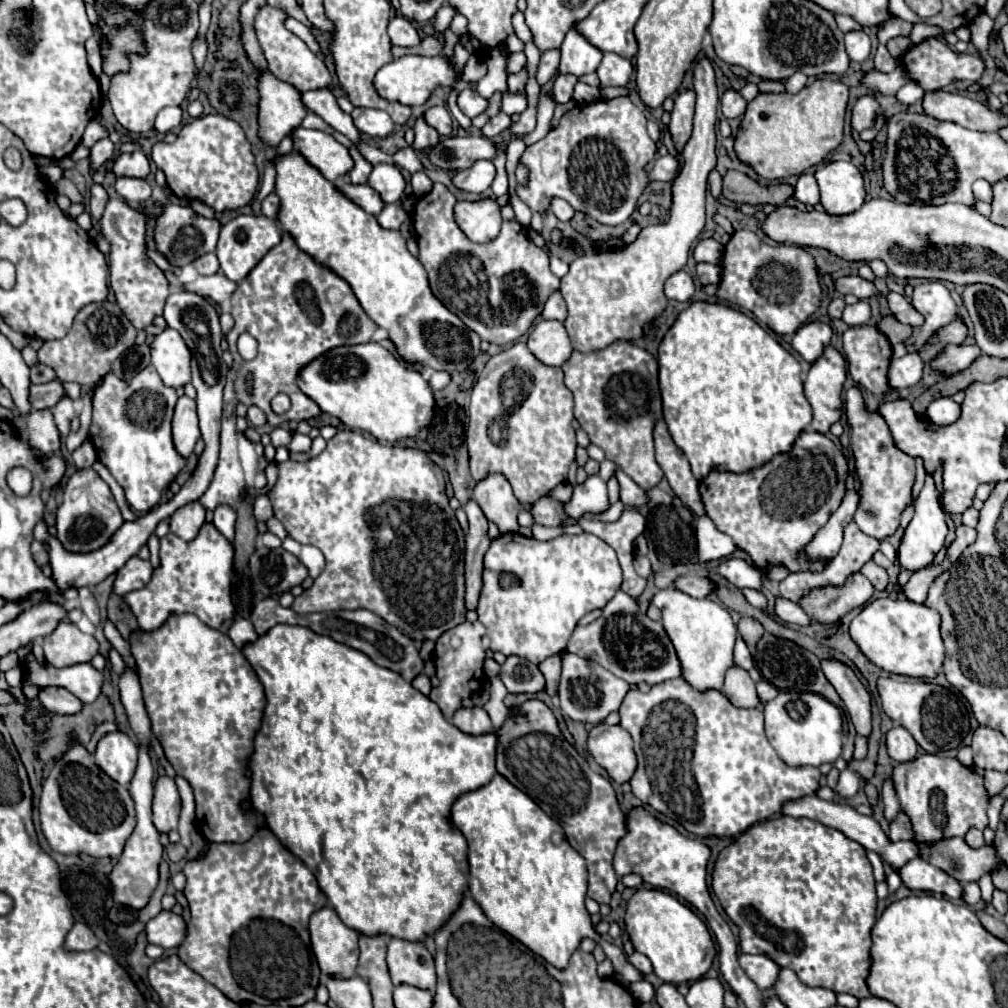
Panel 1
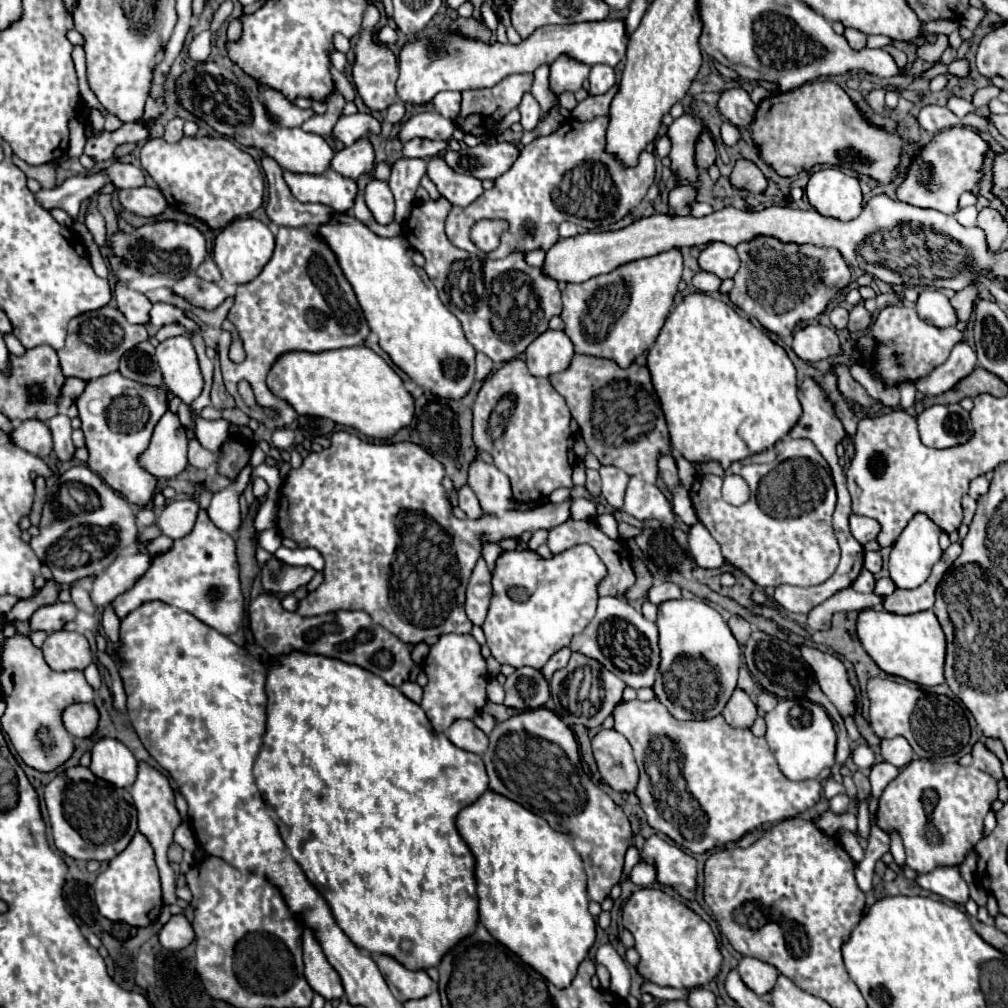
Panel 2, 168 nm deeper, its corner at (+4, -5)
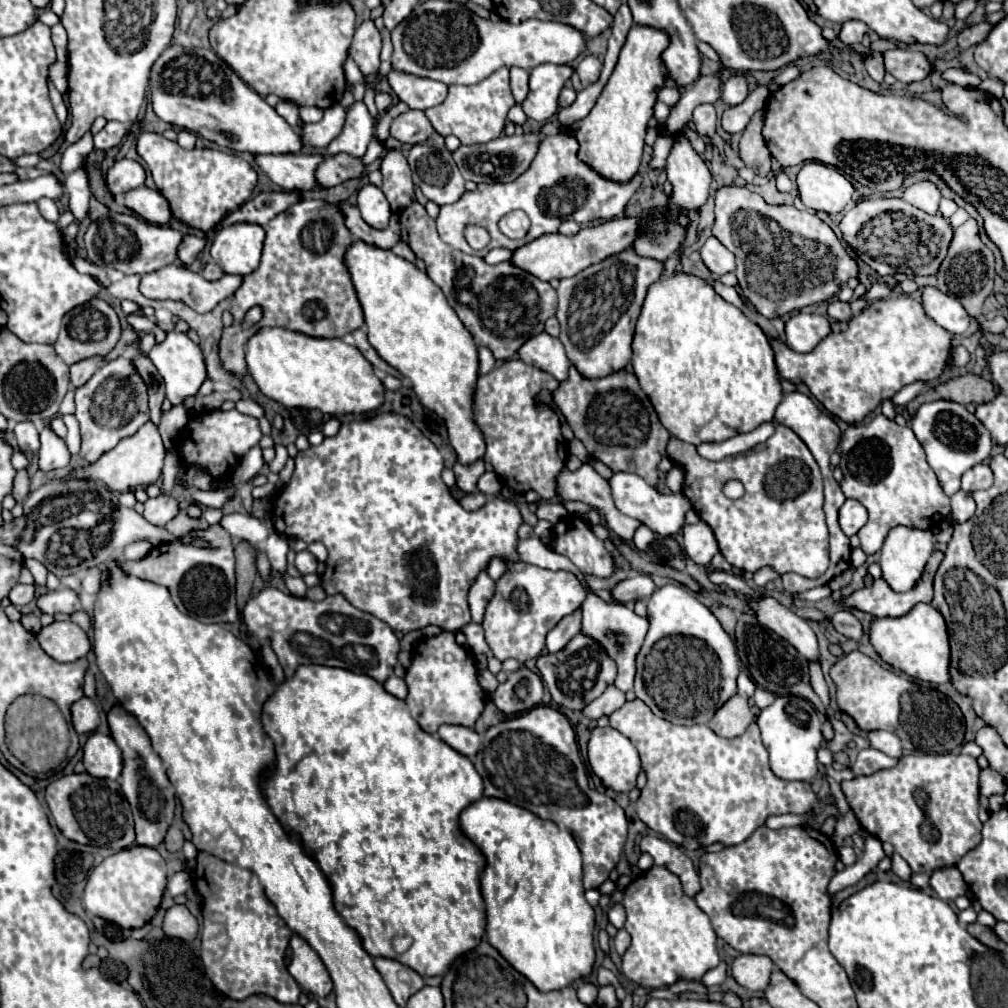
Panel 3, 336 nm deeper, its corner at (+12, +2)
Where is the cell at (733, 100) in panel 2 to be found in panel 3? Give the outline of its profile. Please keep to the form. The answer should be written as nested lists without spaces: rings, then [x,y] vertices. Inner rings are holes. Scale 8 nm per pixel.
[[[735,74],[735,76],[731,76],[731,78],[723,84],[721,96],[723,96],[725,104],[735,106],[735,104],[741,104],[741,102],[747,98],[747,92],[749,92],[749,82],[747,82],[747,78],[741,76],[741,74]]]

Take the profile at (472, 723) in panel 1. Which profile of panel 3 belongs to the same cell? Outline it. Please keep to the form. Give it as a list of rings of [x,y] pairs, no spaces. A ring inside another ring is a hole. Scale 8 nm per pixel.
[[[445,724],[445,726],[441,726],[439,728],[439,738],[445,742],[445,744],[449,744],[453,750],[457,750],[457,752],[461,752],[463,756],[467,756],[467,758],[471,758],[471,756],[475,756],[477,754],[477,750],[479,750],[479,734],[473,730],[473,728],[465,728],[465,726],[449,726],[449,724]]]

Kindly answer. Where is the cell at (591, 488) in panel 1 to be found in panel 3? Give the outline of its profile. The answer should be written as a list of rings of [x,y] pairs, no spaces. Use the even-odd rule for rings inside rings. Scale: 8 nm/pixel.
[[[385,412],[385,414],[377,414],[377,416],[373,416],[373,418],[363,418],[363,420],[353,420],[353,430],[347,426],[347,424],[343,424],[341,426],[341,430],[339,430],[339,434],[337,436],[333,436],[333,438],[325,438],[319,446],[309,446],[305,452],[299,452],[297,454],[297,458],[295,458],[295,472],[293,472],[293,478],[291,478],[291,482],[287,484],[287,488],[283,488],[281,492],[279,492],[279,496],[277,496],[277,500],[275,500],[275,508],[273,508],[273,512],[271,512],[271,520],[273,520],[273,526],[275,526],[275,530],[279,532],[279,534],[283,534],[283,536],[287,536],[287,538],[299,538],[299,540],[305,540],[305,542],[323,542],[325,546],[327,546],[327,550],[329,550],[329,560],[327,560],[327,566],[329,566],[329,570],[325,570],[325,574],[323,574],[323,580],[321,580],[321,586],[325,588],[325,592],[327,594],[343,594],[355,608],[359,608],[359,610],[363,610],[363,612],[369,612],[369,614],[373,614],[373,616],[377,616],[379,620],[383,620],[385,624],[389,624],[393,630],[399,630],[399,632],[411,632],[411,630],[421,630],[421,628],[425,628],[425,626],[429,626],[429,624],[435,624],[435,626],[441,626],[441,628],[445,628],[445,630],[451,630],[451,632],[457,632],[461,626],[465,626],[465,624],[469,624],[471,622],[471,612],[469,612],[469,602],[467,602],[467,594],[469,594],[469,588],[471,588],[471,584],[475,582],[475,578],[477,578],[477,574],[481,572],[481,570],[485,570],[487,566],[489,566],[489,560],[491,558],[499,558],[499,560],[505,560],[505,562],[519,562],[519,554],[517,554],[517,528],[521,526],[521,512],[519,512],[519,508],[511,502],[511,500],[505,500],[505,498],[491,498],[481,510],[475,510],[475,512],[467,512],[467,510],[463,510],[461,508],[461,504],[451,496],[451,492],[449,492],[449,488],[443,484],[443,480],[441,480],[441,470],[443,470],[443,456],[441,456],[441,452],[437,450],[437,446],[409,420],[409,418],[405,418],[405,416],[401,416],[401,414],[397,414],[397,412]]]

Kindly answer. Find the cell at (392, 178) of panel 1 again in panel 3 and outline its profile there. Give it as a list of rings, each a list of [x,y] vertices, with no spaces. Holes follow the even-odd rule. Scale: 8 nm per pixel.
[[[367,184],[367,186],[363,186],[359,190],[357,208],[359,208],[363,220],[371,228],[375,228],[375,230],[387,228],[389,216],[391,216],[391,208],[389,208],[389,202],[385,200],[385,194],[377,186]]]

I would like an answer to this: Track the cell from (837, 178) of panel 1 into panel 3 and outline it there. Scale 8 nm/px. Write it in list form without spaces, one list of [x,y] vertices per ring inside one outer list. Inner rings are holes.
[[[807,162],[797,174],[799,198],[807,208],[829,214],[841,212],[855,192],[851,182],[833,166],[821,162]]]

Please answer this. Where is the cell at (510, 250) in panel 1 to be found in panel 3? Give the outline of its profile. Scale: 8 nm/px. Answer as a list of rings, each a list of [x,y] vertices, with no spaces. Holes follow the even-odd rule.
[[[413,202],[409,208],[405,208],[399,216],[399,224],[401,224],[401,238],[403,242],[409,244],[409,248],[415,252],[417,258],[421,258],[427,266],[427,276],[443,290],[447,302],[451,304],[451,308],[457,312],[457,316],[461,318],[461,322],[465,324],[465,328],[473,334],[477,346],[485,346],[489,348],[497,360],[509,360],[515,356],[515,352],[521,348],[521,344],[525,344],[529,338],[537,336],[543,332],[545,328],[545,320],[555,316],[557,312],[557,292],[549,282],[543,282],[527,272],[521,272],[521,268],[513,268],[511,262],[501,262],[495,266],[485,264],[483,258],[477,256],[467,256],[461,250],[451,248],[449,244],[445,244],[435,228],[435,220],[425,212],[425,208],[419,202]]]

